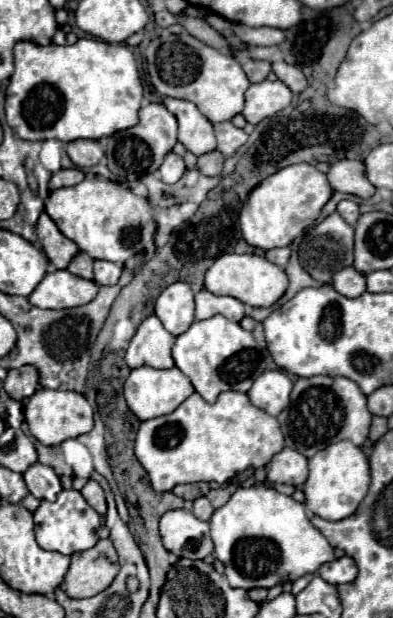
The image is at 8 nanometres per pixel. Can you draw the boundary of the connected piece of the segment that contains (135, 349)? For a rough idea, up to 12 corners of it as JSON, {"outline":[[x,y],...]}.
{"outline":[[157,316],[137,328],[129,368],[173,368],[169,334]]}

